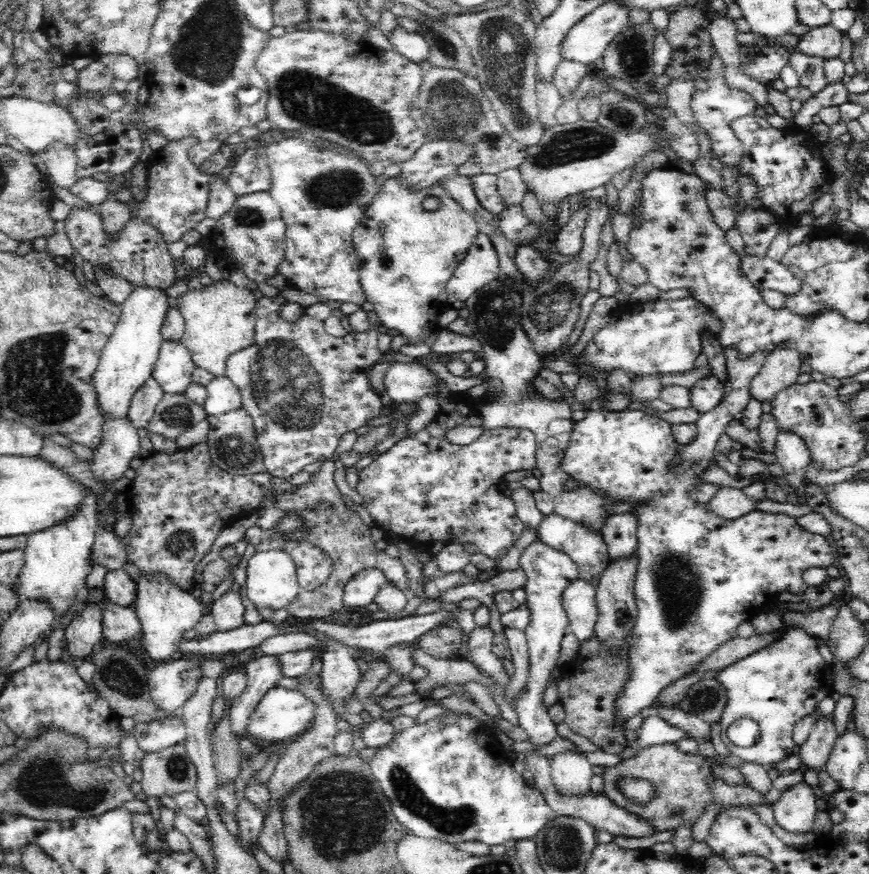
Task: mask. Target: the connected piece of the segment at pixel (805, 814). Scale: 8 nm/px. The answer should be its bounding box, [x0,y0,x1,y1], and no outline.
[771,781,818,835]

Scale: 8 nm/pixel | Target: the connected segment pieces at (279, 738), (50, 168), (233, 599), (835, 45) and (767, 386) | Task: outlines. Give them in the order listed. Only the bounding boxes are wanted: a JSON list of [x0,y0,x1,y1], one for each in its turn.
[[247,687,315,745],[37,142,79,189],[211,591,244,632],[797,25,843,60],[750,346,802,402]]

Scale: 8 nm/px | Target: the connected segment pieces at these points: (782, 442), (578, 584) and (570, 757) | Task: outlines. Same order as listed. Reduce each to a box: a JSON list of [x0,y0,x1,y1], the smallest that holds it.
[[775,430,811,488],[562,579,598,643],[551,752,594,796]]

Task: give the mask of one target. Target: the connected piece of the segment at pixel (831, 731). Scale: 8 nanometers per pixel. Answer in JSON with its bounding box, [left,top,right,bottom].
[796,714,837,773]

